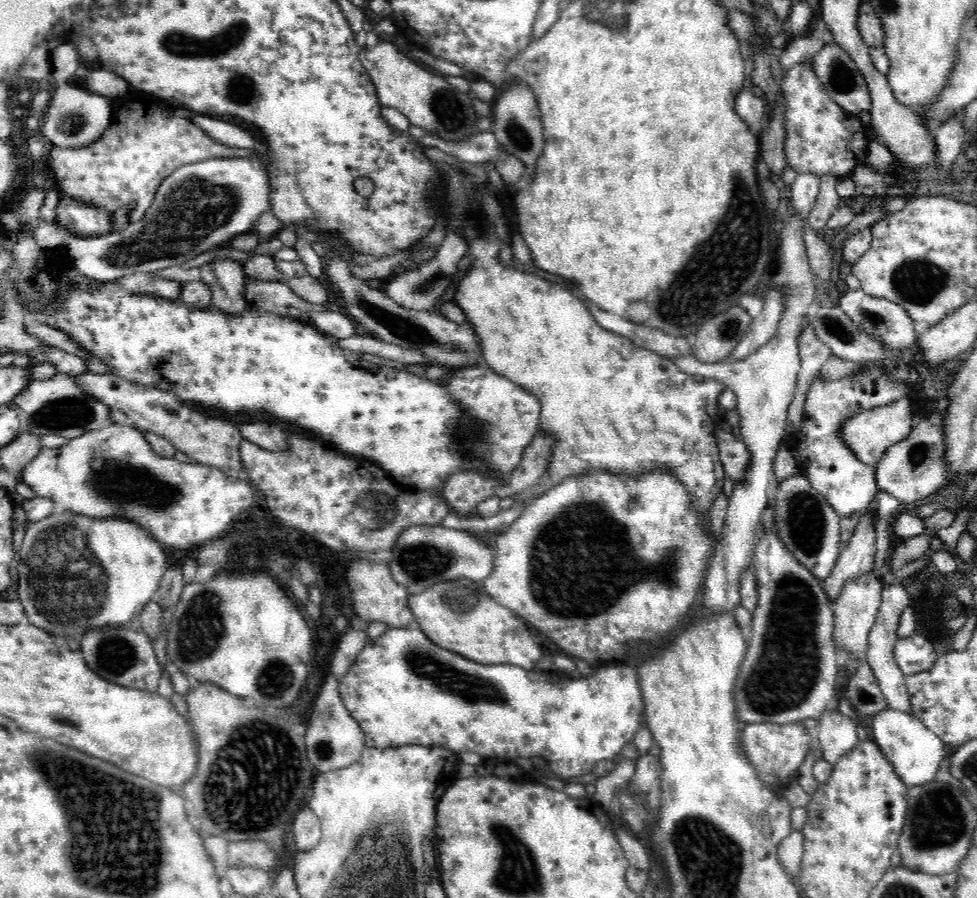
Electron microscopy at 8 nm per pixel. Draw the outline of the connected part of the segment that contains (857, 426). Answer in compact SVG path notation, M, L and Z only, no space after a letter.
M905 395L892 404L860 411L857 415L847 418L841 424L839 435L844 444L847 444L847 447L851 448L851 451L858 457L858 460L876 467L877 462L888 447L906 439L909 432L912 432L915 418L917 416L914 415L914 402Z

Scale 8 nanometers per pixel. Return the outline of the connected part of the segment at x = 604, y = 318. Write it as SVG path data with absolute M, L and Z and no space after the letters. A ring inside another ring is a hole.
M598 307L590 308L592 316L598 325L607 331L625 336L635 345L660 353L668 359L674 360L678 355L692 353L685 337L677 337L644 324L636 324L616 313L606 312Z

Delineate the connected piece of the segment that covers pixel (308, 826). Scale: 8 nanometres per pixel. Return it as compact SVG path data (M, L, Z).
M308 804L303 806L294 816L292 822L292 826L294 826L292 832L294 833L296 848L300 851L316 848L316 845L321 840L322 829L319 818Z

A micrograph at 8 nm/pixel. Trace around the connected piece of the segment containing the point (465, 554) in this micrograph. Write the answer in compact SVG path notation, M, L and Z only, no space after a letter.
M412 525L400 534L391 549L391 575L401 586L418 584L418 592L457 578L470 578L474 582L480 582L491 574L496 558L495 552L487 545L480 542L477 534L465 530L444 528L442 525Z

